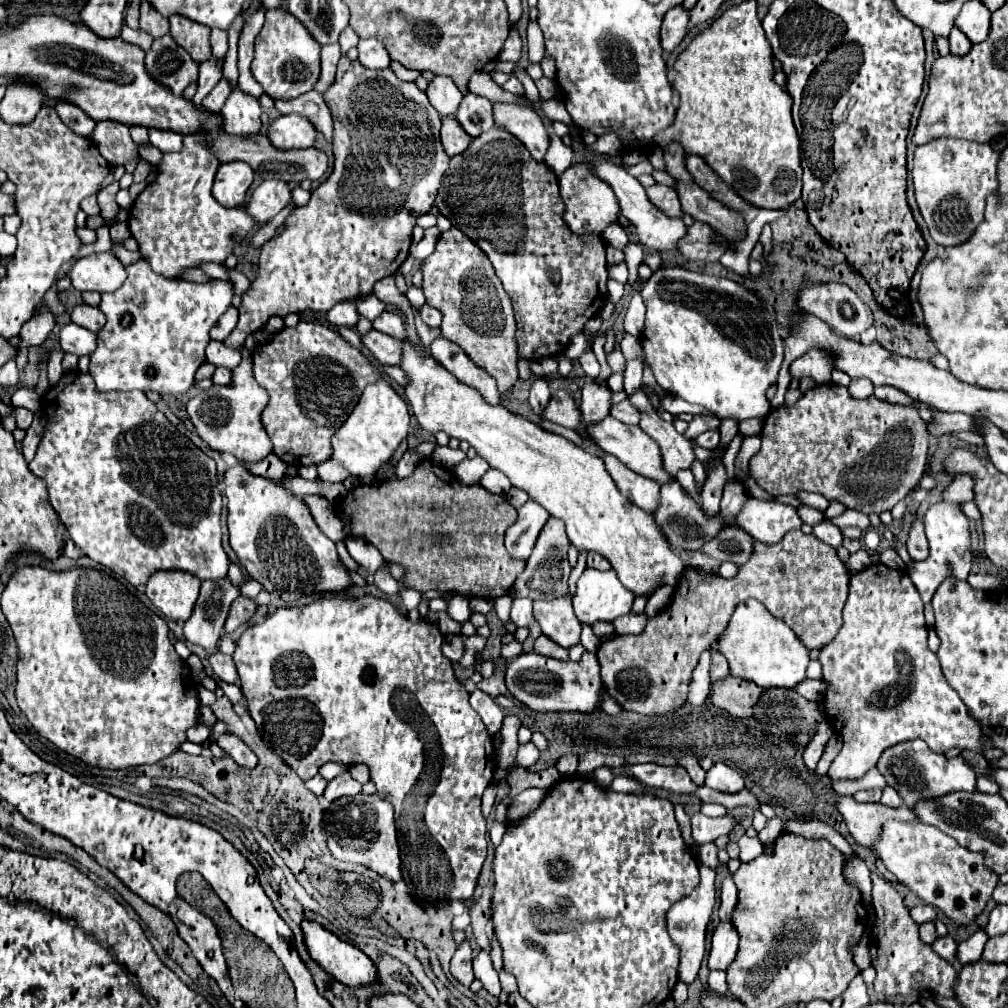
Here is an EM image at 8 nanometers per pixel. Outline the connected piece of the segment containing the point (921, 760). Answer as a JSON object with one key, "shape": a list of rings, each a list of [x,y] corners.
{"shape":[[[906,741],[900,745],[894,745],[882,753],[878,759],[878,769],[886,777],[886,783],[896,789],[896,793],[902,797],[906,807],[914,809],[916,801],[922,799],[936,799],[954,791],[976,791],[976,779],[978,775],[968,765],[964,757],[948,759],[940,753],[932,753],[924,741]]]}

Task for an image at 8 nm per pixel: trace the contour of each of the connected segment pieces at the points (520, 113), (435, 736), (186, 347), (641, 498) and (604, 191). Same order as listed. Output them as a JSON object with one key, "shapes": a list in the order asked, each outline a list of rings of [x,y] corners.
{"shapes":[[[[494,103],[494,127],[508,129],[518,141],[524,143],[524,147],[530,151],[530,155],[536,161],[542,161],[548,149],[548,133],[536,111],[528,105],[518,103]]],[[[364,595],[360,599],[344,599],[344,597],[326,597],[306,607],[290,607],[290,609],[276,609],[272,615],[268,615],[260,625],[248,627],[240,639],[236,641],[236,651],[232,655],[238,677],[240,677],[240,689],[244,693],[244,699],[248,703],[248,713],[256,721],[258,731],[262,739],[270,745],[270,749],[282,757],[286,765],[290,765],[304,781],[314,777],[318,769],[328,761],[342,761],[346,765],[362,763],[370,769],[370,781],[376,785],[378,795],[394,805],[396,811],[396,827],[398,827],[398,841],[402,849],[402,875],[406,885],[410,887],[412,897],[430,907],[444,907],[450,899],[466,901],[472,897],[482,863],[486,859],[486,821],[482,817],[480,799],[484,789],[490,785],[490,779],[494,777],[496,769],[496,749],[492,743],[490,733],[484,729],[484,723],[480,721],[478,713],[468,703],[468,691],[460,685],[460,681],[454,677],[452,663],[442,655],[442,633],[434,623],[428,623],[426,619],[420,619],[418,623],[412,623],[408,617],[404,617],[392,603]]],[[[136,261],[126,267],[126,283],[114,291],[104,293],[100,309],[106,315],[106,325],[98,331],[98,349],[90,355],[90,375],[100,391],[158,391],[162,395],[186,393],[194,385],[196,369],[206,361],[204,349],[210,341],[210,327],[218,321],[222,313],[230,307],[234,289],[226,281],[210,283],[190,283],[182,279],[164,279],[154,273],[146,261]]],[[[604,453],[602,461],[604,461],[606,471],[614,479],[614,483],[618,485],[618,489],[620,489],[622,495],[626,495],[632,503],[636,503],[646,513],[654,513],[656,511],[658,499],[660,499],[660,495],[658,495],[658,483],[656,481],[650,481],[650,479],[640,477],[638,473],[630,471],[614,455]]],[[[586,165],[568,167],[558,177],[558,185],[560,185],[560,195],[564,199],[564,205],[566,205],[564,221],[572,229],[572,233],[576,233],[576,235],[596,233],[598,237],[602,237],[604,229],[618,221],[620,207],[616,205],[616,195],[612,193],[610,185],[600,181],[598,177],[594,177]]]]}

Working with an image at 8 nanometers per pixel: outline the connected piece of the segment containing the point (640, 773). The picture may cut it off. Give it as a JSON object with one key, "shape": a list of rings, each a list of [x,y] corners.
{"shape":[[[656,763],[644,765],[628,765],[612,769],[614,775],[630,775],[648,787],[664,787],[674,793],[692,793],[698,787],[690,783],[688,773],[682,767],[662,767]]]}

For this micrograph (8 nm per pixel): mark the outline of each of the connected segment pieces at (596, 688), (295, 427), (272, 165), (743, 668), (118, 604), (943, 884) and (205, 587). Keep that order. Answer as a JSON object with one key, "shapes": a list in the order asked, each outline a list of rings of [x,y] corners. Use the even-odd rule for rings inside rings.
{"shapes":[[[[524,653],[512,659],[506,667],[506,687],[520,703],[538,713],[548,711],[582,711],[590,713],[600,703],[602,681],[600,665],[594,653],[584,653],[578,663],[548,659],[538,653]]],[[[300,321],[296,327],[284,327],[272,341],[254,349],[254,379],[268,391],[270,403],[262,413],[262,423],[274,443],[274,453],[288,465],[318,465],[332,457],[332,435],[348,419],[366,385],[380,379],[378,369],[362,355],[360,349],[348,345],[334,329],[320,323]]],[[[218,133],[212,135],[212,151],[218,155],[218,159],[222,163],[228,161],[244,161],[252,167],[254,173],[262,173],[264,179],[282,179],[286,183],[300,183],[302,179],[320,179],[326,169],[328,169],[328,157],[310,147],[310,149],[290,149],[290,151],[282,151],[276,149],[266,135],[252,135],[252,137],[232,137],[226,133]]],[[[748,599],[736,605],[728,627],[722,637],[718,637],[718,651],[730,663],[730,675],[756,681],[760,687],[794,687],[806,679],[808,667],[808,649],[798,641],[792,629],[784,621],[776,621],[768,609],[756,601]]],[[[22,567],[2,593],[2,613],[18,643],[18,707],[42,737],[68,755],[100,769],[154,765],[174,753],[186,741],[186,729],[198,723],[200,699],[188,665],[170,643],[168,625],[112,575],[84,567],[62,573]]],[[[884,821],[880,839],[874,843],[872,851],[902,885],[914,891],[924,903],[938,907],[956,923],[970,923],[976,919],[998,885],[998,875],[984,867],[982,853],[968,851],[940,829],[920,821]]],[[[228,577],[220,581],[204,581],[192,617],[184,623],[184,637],[204,649],[214,649],[224,629],[224,621],[232,601],[240,589]]]]}

